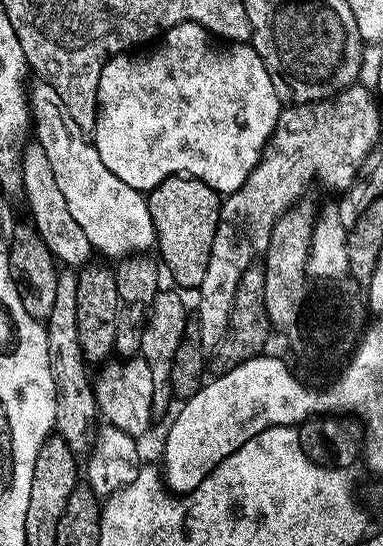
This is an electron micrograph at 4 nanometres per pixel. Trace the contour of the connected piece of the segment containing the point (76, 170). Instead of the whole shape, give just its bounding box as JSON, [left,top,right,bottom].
[30,81,156,261]

